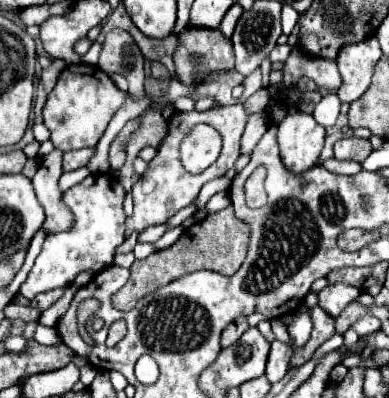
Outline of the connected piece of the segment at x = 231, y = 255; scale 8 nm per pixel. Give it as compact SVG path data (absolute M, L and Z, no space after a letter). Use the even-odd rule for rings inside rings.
M233 207L211 213L203 221L197 221L195 225L185 229L183 235L177 239L177 243L173 243L171 247L155 251L143 261L135 261L131 265L129 281L113 297L113 307L127 313L135 307L135 303L141 297L155 293L163 285L199 269L211 269L221 275L233 275L247 257L247 249L249 249L249 225L243 219L235 217Z

